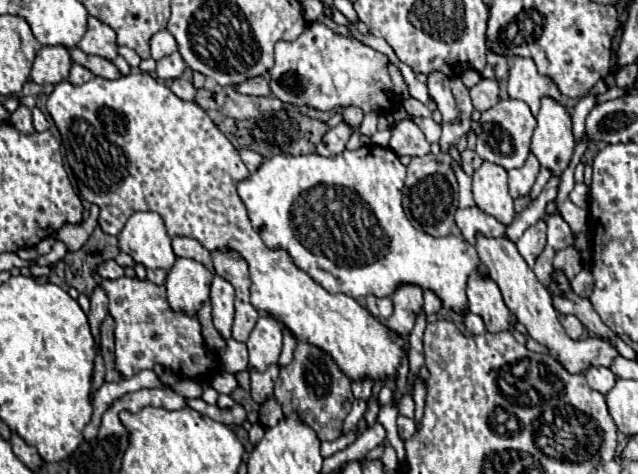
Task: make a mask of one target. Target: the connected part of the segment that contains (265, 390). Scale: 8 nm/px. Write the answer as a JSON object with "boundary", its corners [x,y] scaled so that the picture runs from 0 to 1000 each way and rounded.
{"boundary":[[[425,770],[418,783],[400,783],[393,778],[393,838],[400,850],[412,854],[422,838],[428,838],[428,812],[437,795],[434,770]]]}

